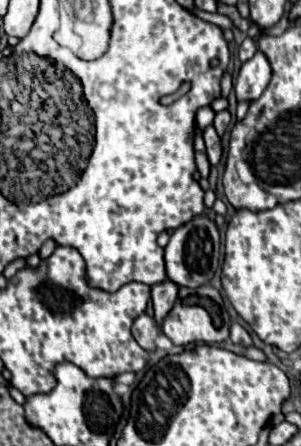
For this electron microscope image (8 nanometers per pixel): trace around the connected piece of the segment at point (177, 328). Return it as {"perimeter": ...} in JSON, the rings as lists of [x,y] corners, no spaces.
{"perimeter":[[[177,301],[163,321],[163,333],[175,345],[219,343],[229,338],[229,322],[220,328],[213,325],[209,313],[201,305],[183,305]]]}

